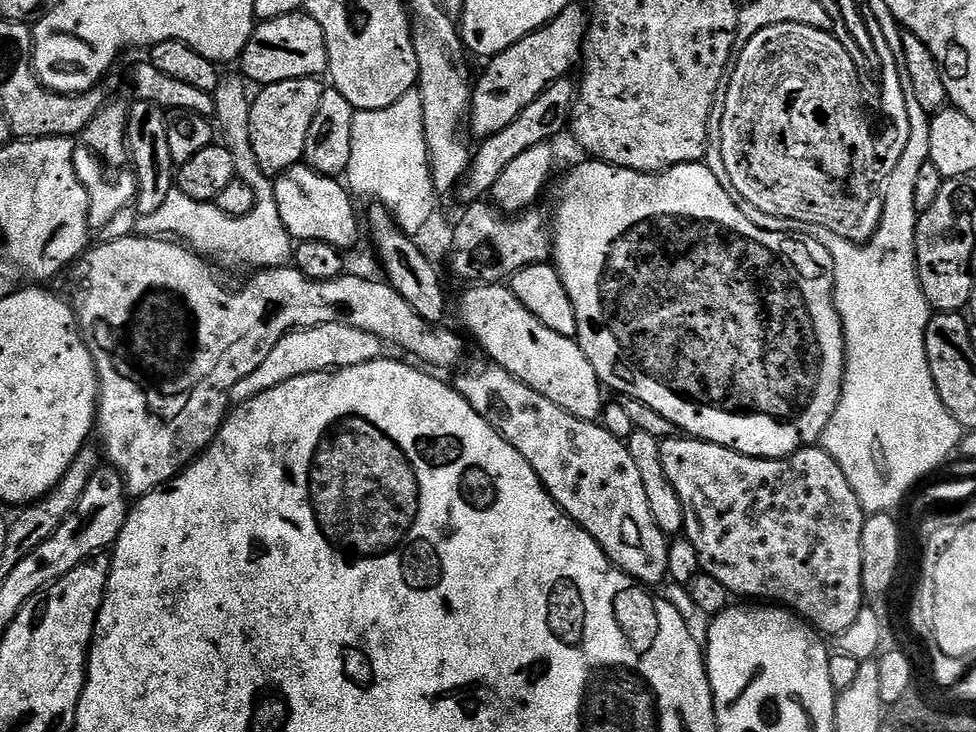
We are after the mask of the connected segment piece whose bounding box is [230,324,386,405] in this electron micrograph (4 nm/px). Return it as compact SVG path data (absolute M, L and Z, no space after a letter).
M327 324L317 328L302 328L298 332L289 332L287 336L280 339L278 346L274 346L274 350L270 350L270 358L266 358L266 362L262 362L262 366L258 366L254 374L242 378L242 382L233 386L231 403L244 404L266 390L274 390L274 386L282 382L290 382L290 378L298 378L311 372L349 368L371 360L379 360L385 355L384 350L386 350L385 342L374 334L341 324Z

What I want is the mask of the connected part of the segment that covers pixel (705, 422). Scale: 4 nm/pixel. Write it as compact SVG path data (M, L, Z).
M588 158L585 164L572 168L564 185L560 188L560 201L556 204L556 220L554 216L554 267L566 286L566 294L570 294L570 302L574 306L576 315L576 335L574 337L580 349L586 354L590 366L594 366L594 374L600 379L605 389L613 388L620 396L629 396L646 406L650 410L658 410L662 418L670 418L673 429L687 434L697 440L709 440L712 444L726 446L735 452L741 452L747 456L757 456L767 460L783 460L785 456L794 454L799 448L807 448L815 445L821 439L834 414L834 410L840 401L842 386L844 385L844 331L840 315L836 309L836 297L832 295L834 290L834 258L830 258L830 250L822 246L822 242L814 242L807 234L792 235L787 232L771 232L769 228L760 228L738 206L734 206L734 198L722 190L722 182L710 174L707 164L679 164L676 168L669 168L666 172L649 174L647 172L635 172L629 168L619 168L616 164L609 164L607 160Z

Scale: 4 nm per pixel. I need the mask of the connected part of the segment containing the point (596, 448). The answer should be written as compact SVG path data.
M489 363L487 367L488 368L482 369L481 372L472 372L469 376L460 376L457 380L454 380L456 392L462 394L462 398L466 398L466 402L470 402L470 406L474 406L474 410L478 415L480 415L506 443L514 446L514 450L518 450L518 454L522 454L522 458L526 458L526 462L530 462L534 474L538 474L542 486L552 495L556 505L559 506L574 523L582 526L582 530L586 530L586 534L590 534L590 538L594 538L594 542L598 542L598 546L602 546L602 550L608 555L612 564L621 568L627 576L632 577L633 580L639 582L641 585L652 586L648 584L665 583L665 581L668 580L668 545L670 540L658 526L658 522L654 522L654 514L650 514L650 502L646 498L646 489L642 487L642 477L638 474L634 458L630 458L630 450L628 449L627 443L618 438L614 438L614 434L610 434L610 430L606 430L603 423L574 418L574 414L562 410L562 406L554 406L554 402L550 402L550 398L542 398L542 394L538 394L533 388L526 386L518 378L514 378L514 374L510 374L506 369L500 368L493 363Z

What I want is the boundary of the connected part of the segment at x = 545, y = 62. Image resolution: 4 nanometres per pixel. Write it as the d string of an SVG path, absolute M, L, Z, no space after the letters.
M573 6L555 16L546 26L514 42L514 46L491 57L485 63L488 65L480 81L475 81L472 90L471 135L487 138L498 134L498 130L510 126L510 122L514 122L514 118L518 118L518 114L522 114L522 110L526 110L526 106L530 106L530 102L542 94L542 90L546 90L556 80L567 77L568 71L581 63L585 31L585 9L583 12L579 6Z

